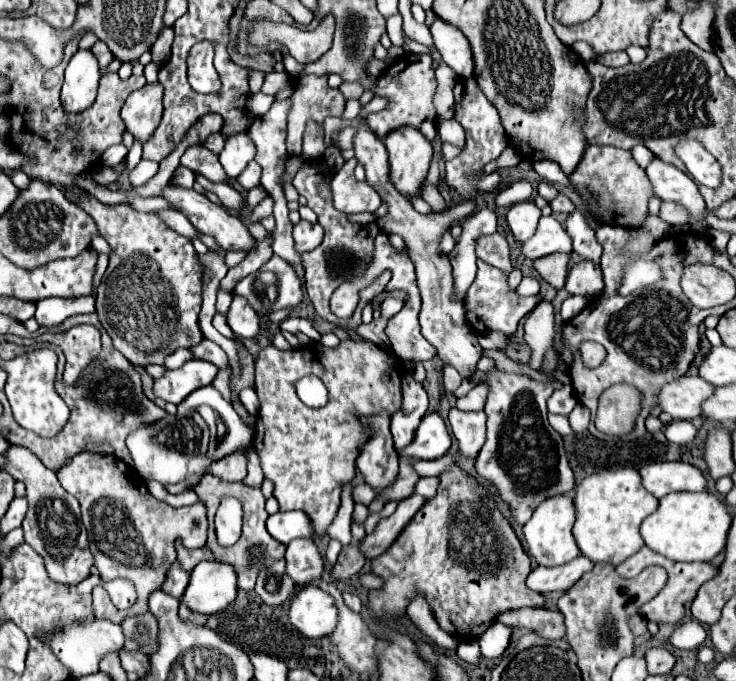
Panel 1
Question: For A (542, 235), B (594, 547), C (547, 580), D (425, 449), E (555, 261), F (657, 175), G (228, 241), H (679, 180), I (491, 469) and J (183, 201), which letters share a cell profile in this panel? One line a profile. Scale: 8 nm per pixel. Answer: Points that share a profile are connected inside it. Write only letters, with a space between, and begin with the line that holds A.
A
B
C
D
E
F H
G J
I

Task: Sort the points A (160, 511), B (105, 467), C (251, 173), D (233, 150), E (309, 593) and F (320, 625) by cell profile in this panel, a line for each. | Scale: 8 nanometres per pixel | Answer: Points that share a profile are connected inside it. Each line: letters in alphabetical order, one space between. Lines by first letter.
A B
C
D
E F

